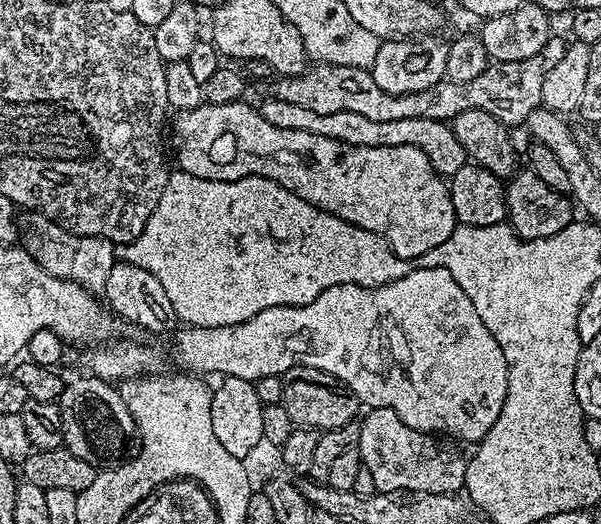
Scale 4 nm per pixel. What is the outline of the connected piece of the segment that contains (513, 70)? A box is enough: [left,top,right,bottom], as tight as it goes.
[432,37,567,125]

